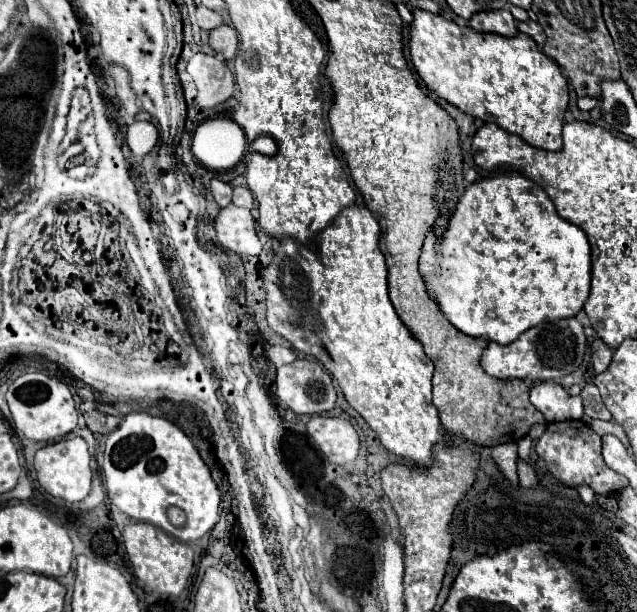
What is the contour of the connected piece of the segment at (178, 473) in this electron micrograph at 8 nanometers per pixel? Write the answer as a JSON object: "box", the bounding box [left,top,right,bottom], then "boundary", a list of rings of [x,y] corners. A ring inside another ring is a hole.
{"box":[102,414,220,542],"boundary":[[[128,414],[106,438],[102,478],[110,502],[124,514],[138,522],[150,522],[182,542],[200,540],[220,520],[220,492],[208,466],[192,440],[176,424],[164,418]],[[168,506],[178,506],[186,512],[188,522],[184,528],[174,528],[168,522]]]}

